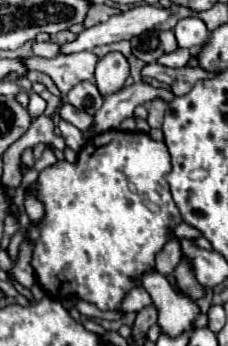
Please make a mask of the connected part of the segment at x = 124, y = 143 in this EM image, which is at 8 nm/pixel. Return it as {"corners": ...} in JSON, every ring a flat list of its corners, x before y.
{"corners":[[106,131,106,133,100,133,100,135,94,135,92,139,86,141,86,145,80,149,78,153,78,161,74,165,70,165,68,161,62,161,62,163,56,163,48,169,44,169,34,187,38,191,38,197,44,201,44,207,46,207,46,217,44,221,40,223,40,227,30,227,28,231,28,239,32,239,36,245,34,245,34,255,32,255,32,267,36,271,36,277,38,277,38,283,42,285,42,289,54,297,54,299,66,299,66,297,78,297,78,299,84,299,88,303,94,303,98,309,102,311,112,311,120,305,120,301,124,299,124,295,134,287,138,285,138,277,144,275,146,271,154,271,154,255,162,249,162,245,172,237,172,229,182,221,180,213,178,213,178,207,174,205,172,201,172,195,170,195,170,189,168,189,168,183,164,179,164,173,170,171,170,155,168,155,168,149,164,143,160,141,152,141,146,133,140,133,140,131,134,131,134,133,126,133,126,131]]}

